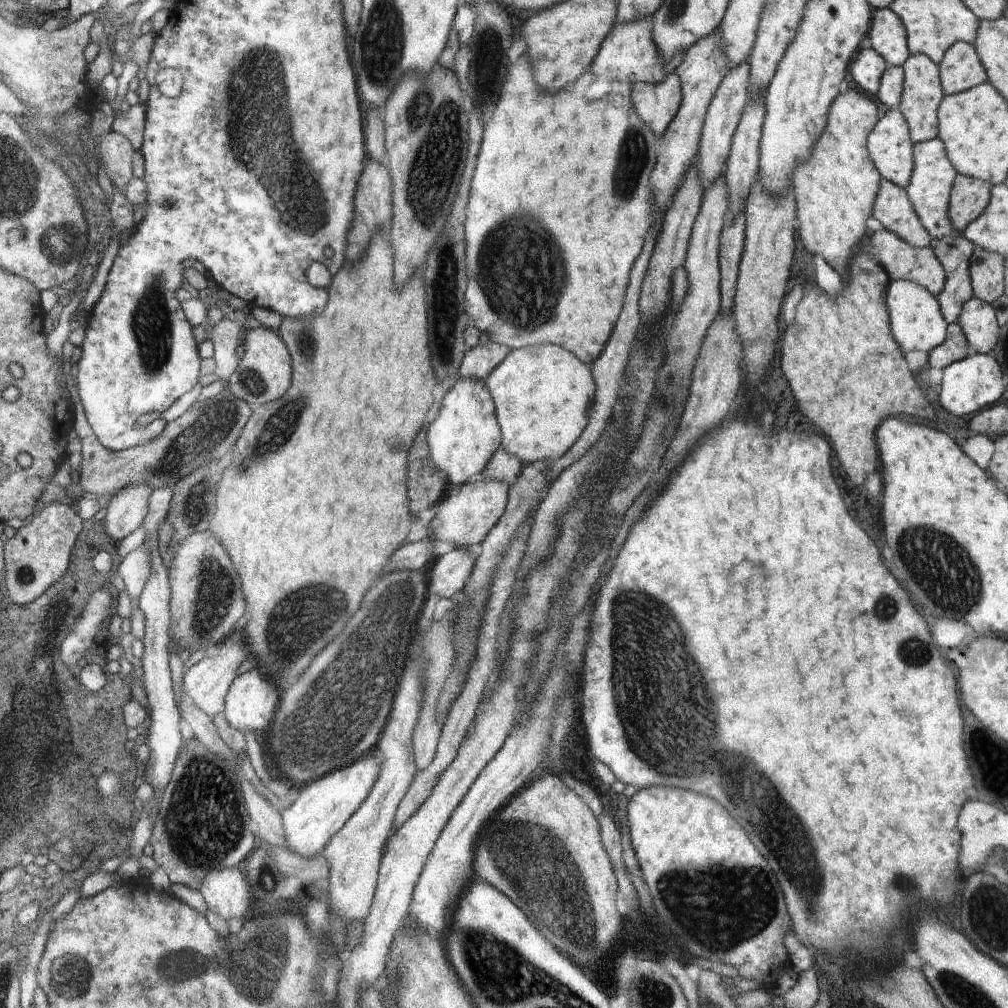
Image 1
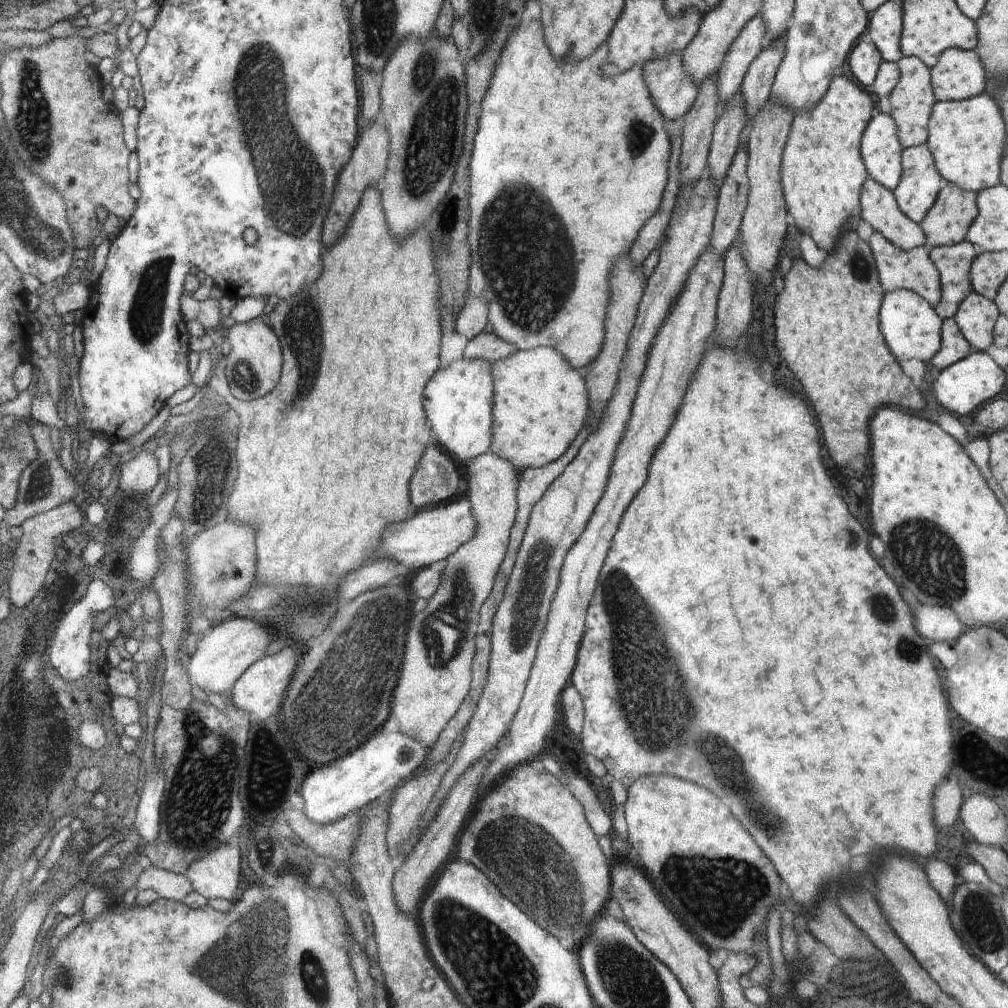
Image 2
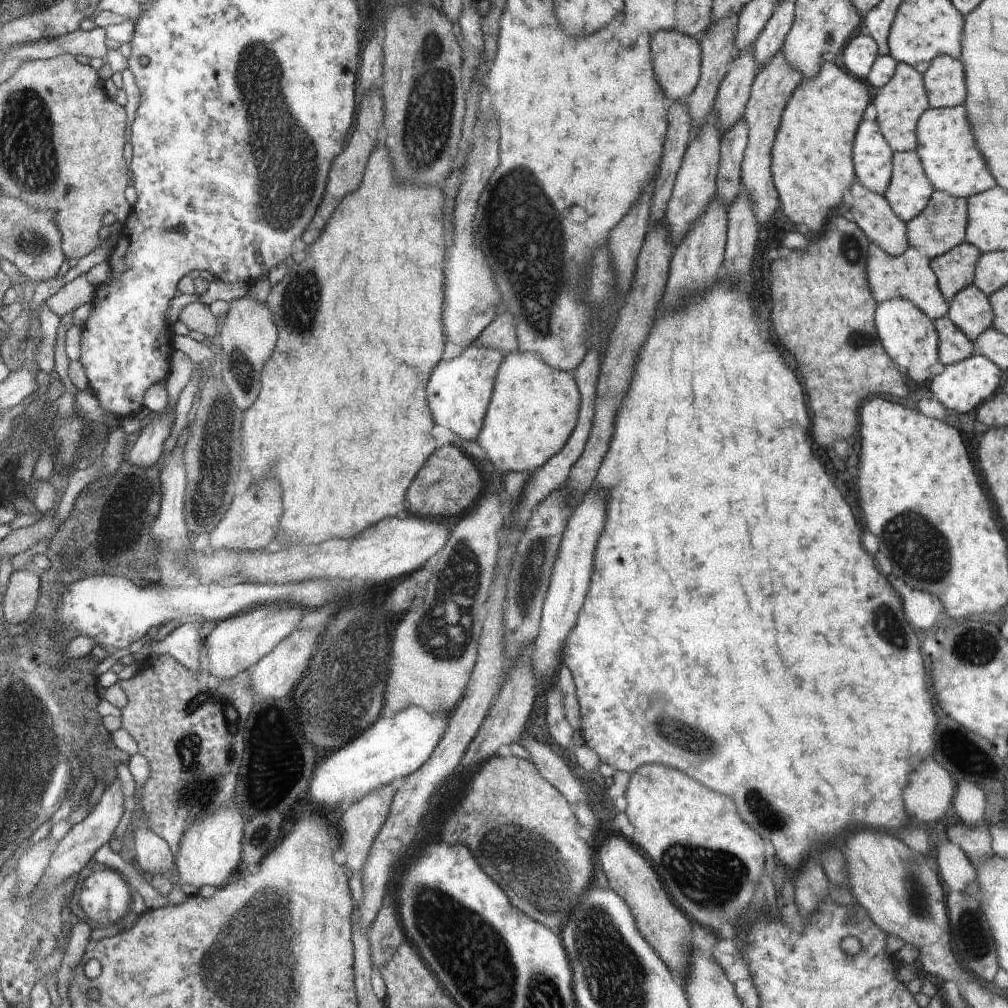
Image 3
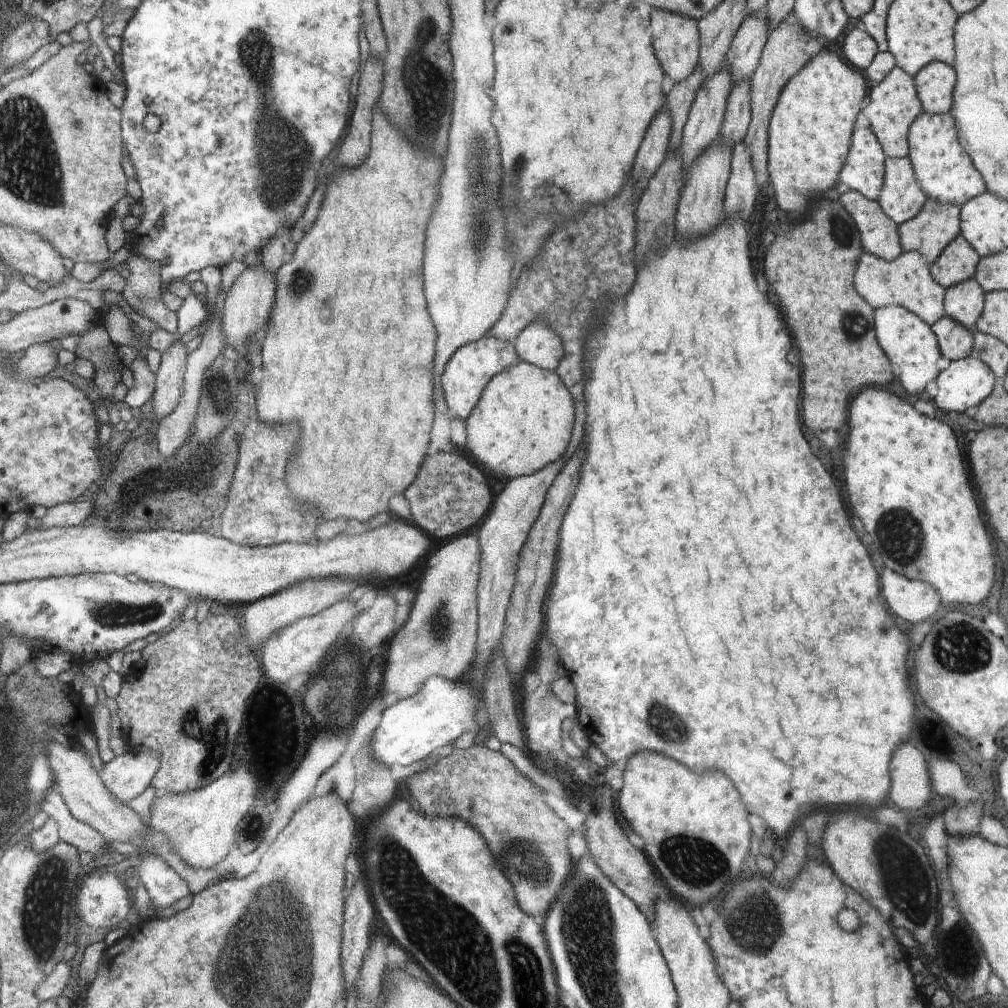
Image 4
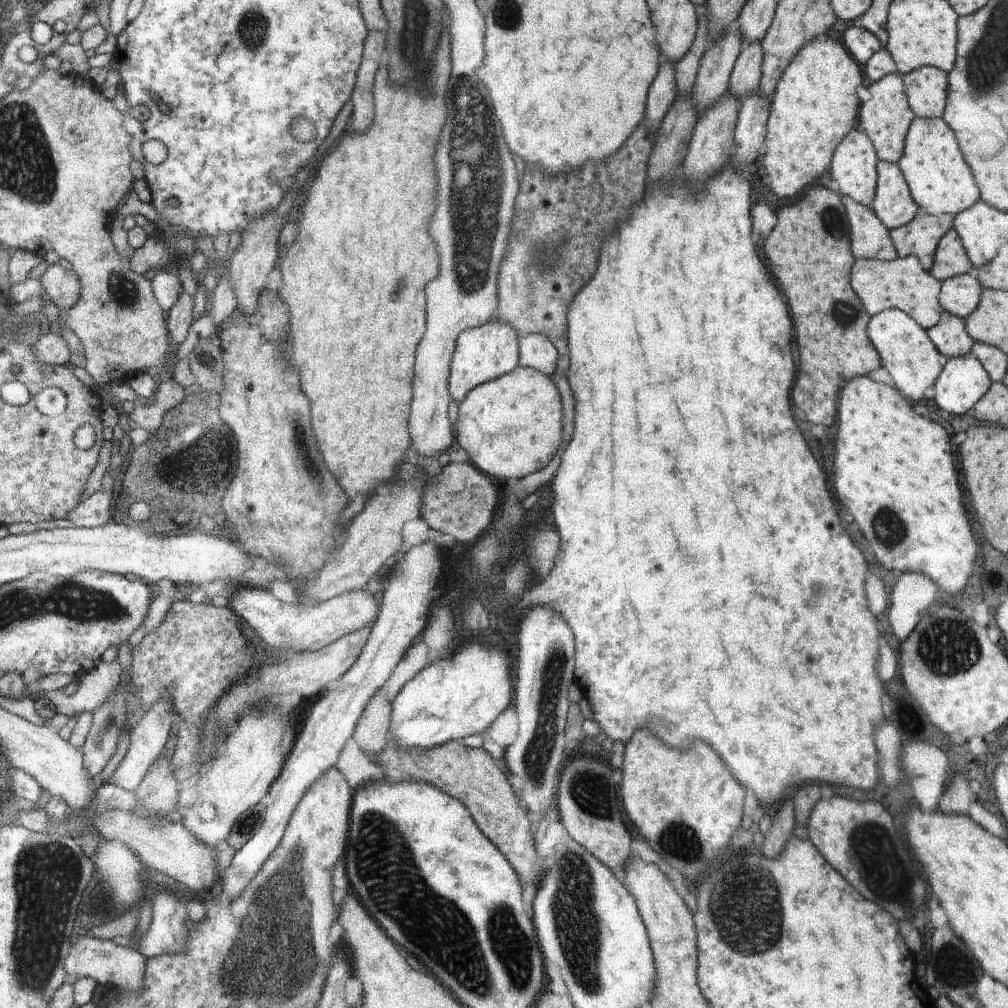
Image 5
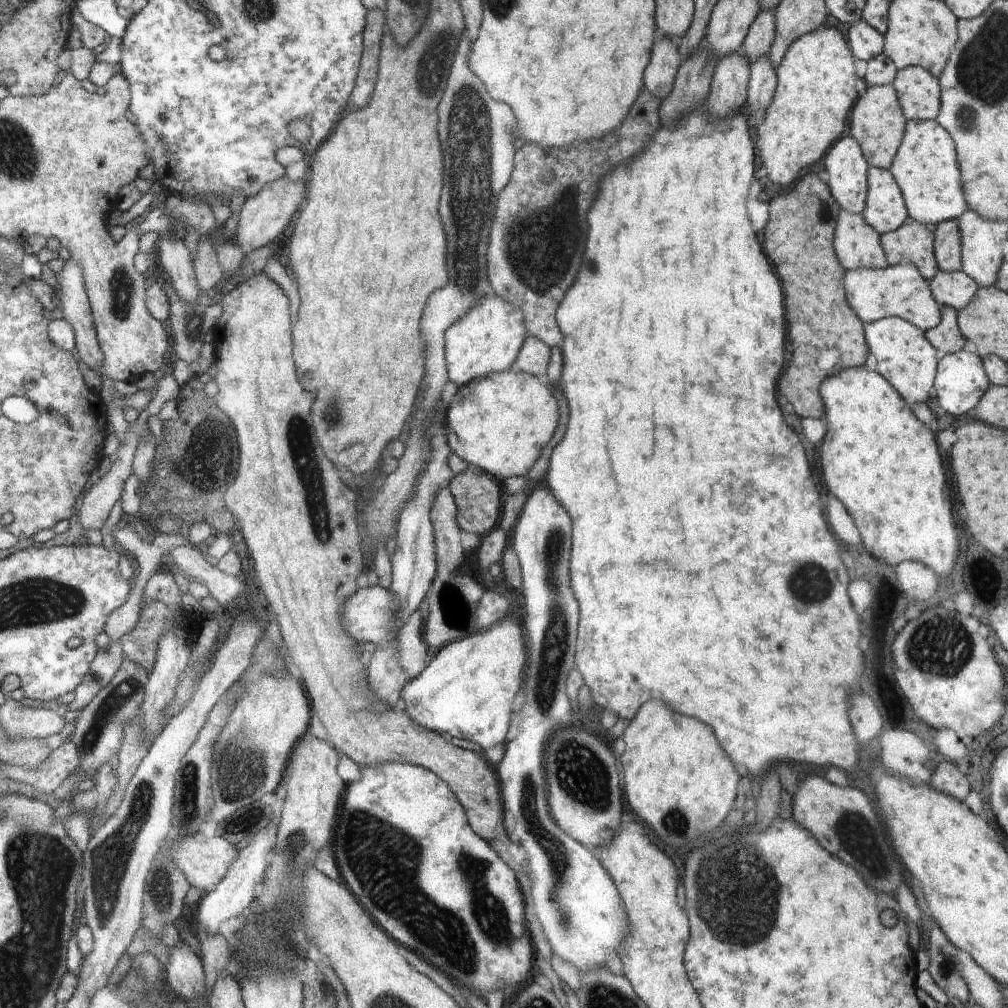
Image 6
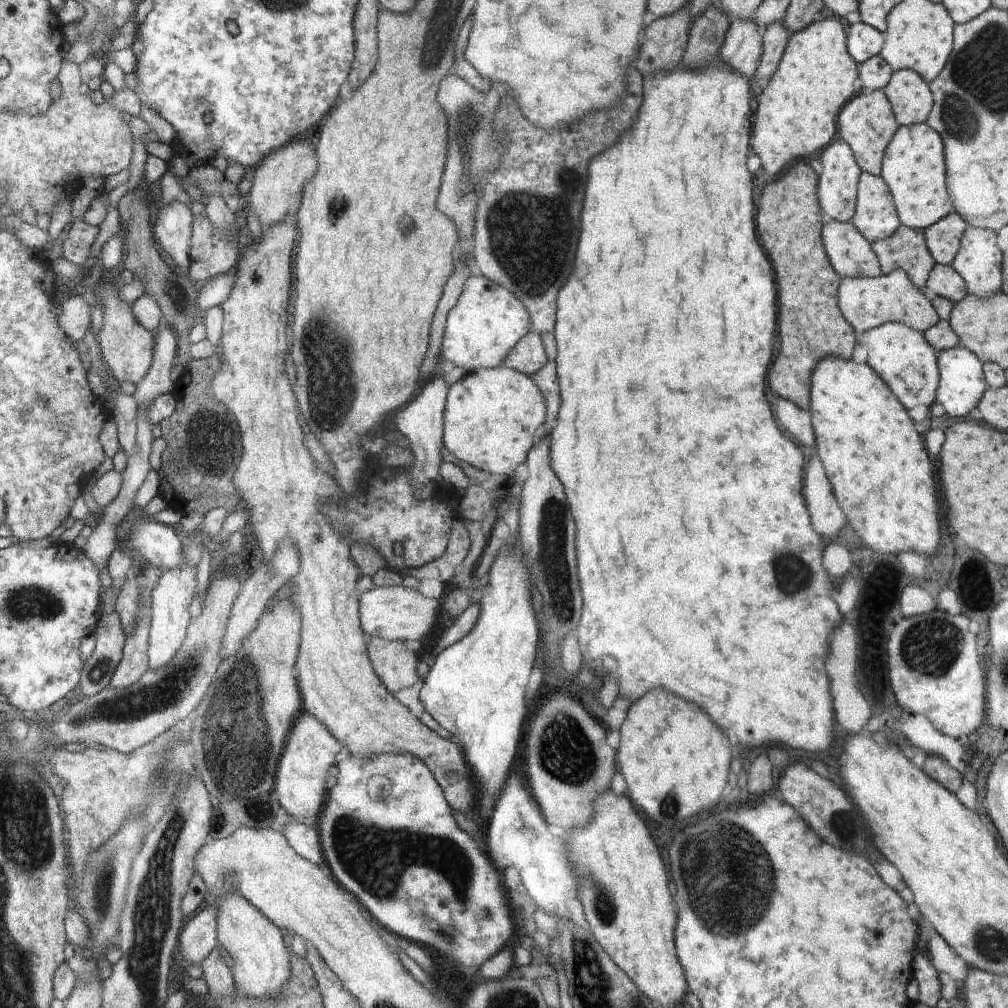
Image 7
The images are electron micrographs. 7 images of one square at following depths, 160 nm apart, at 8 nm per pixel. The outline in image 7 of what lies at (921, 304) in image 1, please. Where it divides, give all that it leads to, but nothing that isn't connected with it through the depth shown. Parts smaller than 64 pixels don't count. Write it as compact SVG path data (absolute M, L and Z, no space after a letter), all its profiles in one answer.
M888 322L864 332L861 342L868 351L867 364L881 376L904 408L910 410L920 405L930 408L935 402L940 381L937 366L938 353L925 340L922 333L898 322Z

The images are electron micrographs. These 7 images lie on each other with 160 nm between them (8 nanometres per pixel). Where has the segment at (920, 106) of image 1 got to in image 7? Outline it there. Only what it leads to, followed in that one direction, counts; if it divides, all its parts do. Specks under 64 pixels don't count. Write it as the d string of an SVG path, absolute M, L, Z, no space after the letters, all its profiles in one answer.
M884 90L861 91L856 98L849 101L849 104L841 111L841 117L838 118L839 139L853 148L854 158L857 159L861 170L870 172L874 176L881 174L884 152L886 152L888 144L892 142L898 128L898 122L894 118L892 106L888 102L888 96Z

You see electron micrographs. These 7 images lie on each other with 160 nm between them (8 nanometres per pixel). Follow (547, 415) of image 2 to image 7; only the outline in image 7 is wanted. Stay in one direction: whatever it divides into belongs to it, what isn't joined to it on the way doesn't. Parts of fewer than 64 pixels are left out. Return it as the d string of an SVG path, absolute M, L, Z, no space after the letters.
M504 365L467 373L449 386L444 446L456 458L492 475L509 477L534 448L534 432L546 422L546 400L529 375Z

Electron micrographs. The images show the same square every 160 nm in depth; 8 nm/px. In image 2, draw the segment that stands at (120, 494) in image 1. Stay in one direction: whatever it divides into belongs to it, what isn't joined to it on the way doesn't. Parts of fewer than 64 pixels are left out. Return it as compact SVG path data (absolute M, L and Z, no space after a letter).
M145 447L121 466L119 487L128 496L148 495L159 480L159 468L153 447Z

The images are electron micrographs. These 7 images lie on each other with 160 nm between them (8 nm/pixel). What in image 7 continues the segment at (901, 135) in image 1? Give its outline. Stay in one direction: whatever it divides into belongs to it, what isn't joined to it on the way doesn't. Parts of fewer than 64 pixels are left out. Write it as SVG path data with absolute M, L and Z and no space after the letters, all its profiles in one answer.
M838 139L826 146L818 160L822 162L822 172L818 178L818 202L821 203L825 219L838 222L852 221L857 210L858 186L863 172L854 158L853 148Z

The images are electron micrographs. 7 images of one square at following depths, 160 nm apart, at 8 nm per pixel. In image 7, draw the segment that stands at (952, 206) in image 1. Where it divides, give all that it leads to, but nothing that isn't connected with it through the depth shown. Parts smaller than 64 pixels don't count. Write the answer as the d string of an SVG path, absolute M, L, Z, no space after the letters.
M901 224L893 236L872 244L874 254L881 263L882 275L902 268L916 288L924 290L927 298L933 297L926 284L930 272L934 270L935 261L928 251L924 229L908 228Z

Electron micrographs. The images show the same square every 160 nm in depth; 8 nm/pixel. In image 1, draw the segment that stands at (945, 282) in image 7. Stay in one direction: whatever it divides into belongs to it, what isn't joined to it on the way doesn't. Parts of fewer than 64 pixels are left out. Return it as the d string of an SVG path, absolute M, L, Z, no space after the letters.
M970 297L957 320L972 351L988 353L998 342L999 324L994 307L978 297Z

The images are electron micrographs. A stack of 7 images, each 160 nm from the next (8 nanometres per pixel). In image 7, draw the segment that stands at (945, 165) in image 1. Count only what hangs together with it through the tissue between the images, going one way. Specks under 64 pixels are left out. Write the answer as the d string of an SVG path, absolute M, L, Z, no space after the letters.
M862 172L852 224L870 243L893 236L901 226L892 194L880 176Z

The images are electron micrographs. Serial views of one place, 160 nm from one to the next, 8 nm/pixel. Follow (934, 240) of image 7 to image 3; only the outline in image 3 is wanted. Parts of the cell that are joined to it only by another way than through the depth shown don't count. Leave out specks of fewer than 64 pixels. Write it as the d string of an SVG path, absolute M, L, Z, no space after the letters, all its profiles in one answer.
M964 242L943 255L930 259L930 266L937 276L938 288L946 302L950 302L963 288L973 284L980 255L976 246Z

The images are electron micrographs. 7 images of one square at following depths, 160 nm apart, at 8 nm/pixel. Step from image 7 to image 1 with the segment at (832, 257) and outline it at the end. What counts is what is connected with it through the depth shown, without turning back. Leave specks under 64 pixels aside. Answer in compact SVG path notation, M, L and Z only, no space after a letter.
M884 177L881 178L880 185L873 206L874 218L882 222L884 229L897 234L910 246L927 247L932 238L922 226L906 191Z

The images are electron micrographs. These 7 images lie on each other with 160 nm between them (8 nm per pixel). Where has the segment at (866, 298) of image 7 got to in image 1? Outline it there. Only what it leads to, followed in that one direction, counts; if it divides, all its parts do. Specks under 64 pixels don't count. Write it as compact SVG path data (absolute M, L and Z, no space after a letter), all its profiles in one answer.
M888 229L874 232L871 236L871 244L873 257L878 263L881 263L890 281L898 279L912 281L913 283L923 286L935 297L942 292L946 280L946 273L944 267L938 262L933 248L930 245L922 248L910 246L897 234L891 233Z

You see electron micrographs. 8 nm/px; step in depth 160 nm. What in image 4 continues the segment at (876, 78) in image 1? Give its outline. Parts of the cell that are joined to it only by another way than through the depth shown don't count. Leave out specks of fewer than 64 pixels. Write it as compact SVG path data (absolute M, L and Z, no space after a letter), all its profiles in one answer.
M854 28L842 46L844 56L860 70L868 69L877 52L877 42L864 30Z

